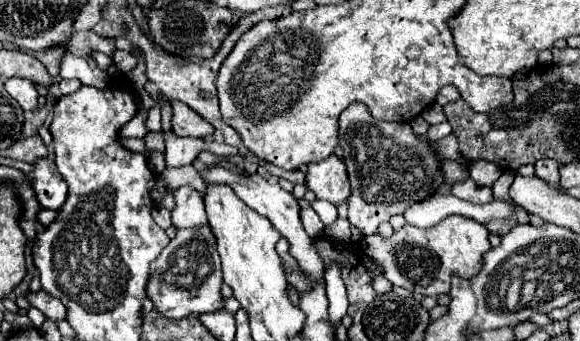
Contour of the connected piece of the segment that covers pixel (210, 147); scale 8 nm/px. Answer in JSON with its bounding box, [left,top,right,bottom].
[160,130,238,168]

